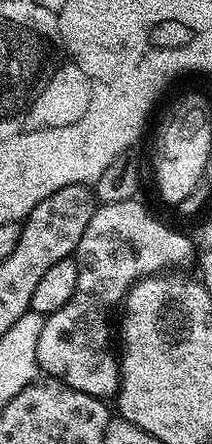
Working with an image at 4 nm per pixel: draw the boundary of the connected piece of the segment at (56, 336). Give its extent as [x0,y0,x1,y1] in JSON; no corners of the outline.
[37,200,196,399]

